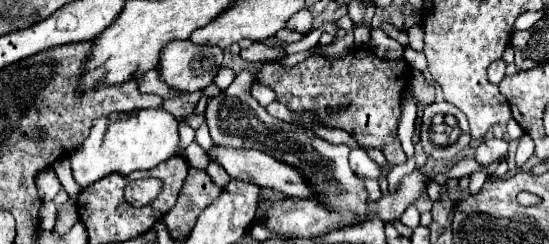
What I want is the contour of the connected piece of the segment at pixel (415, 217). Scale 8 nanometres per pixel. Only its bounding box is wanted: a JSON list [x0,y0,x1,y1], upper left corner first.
[400,206,420,228]

